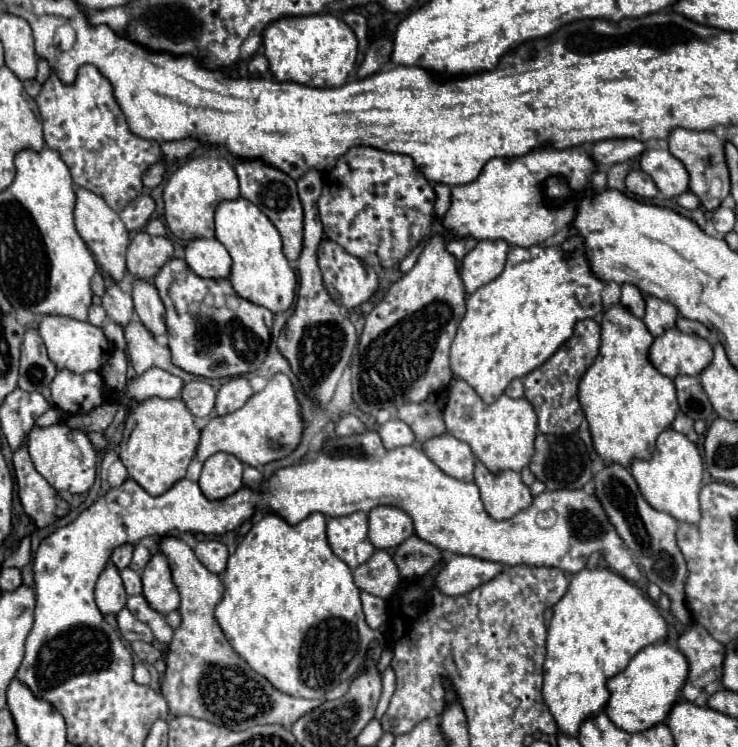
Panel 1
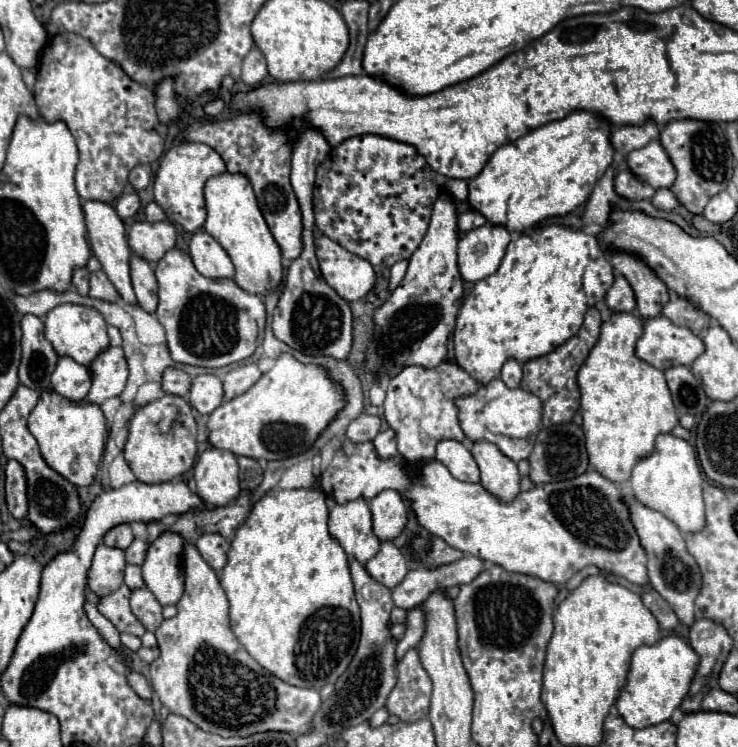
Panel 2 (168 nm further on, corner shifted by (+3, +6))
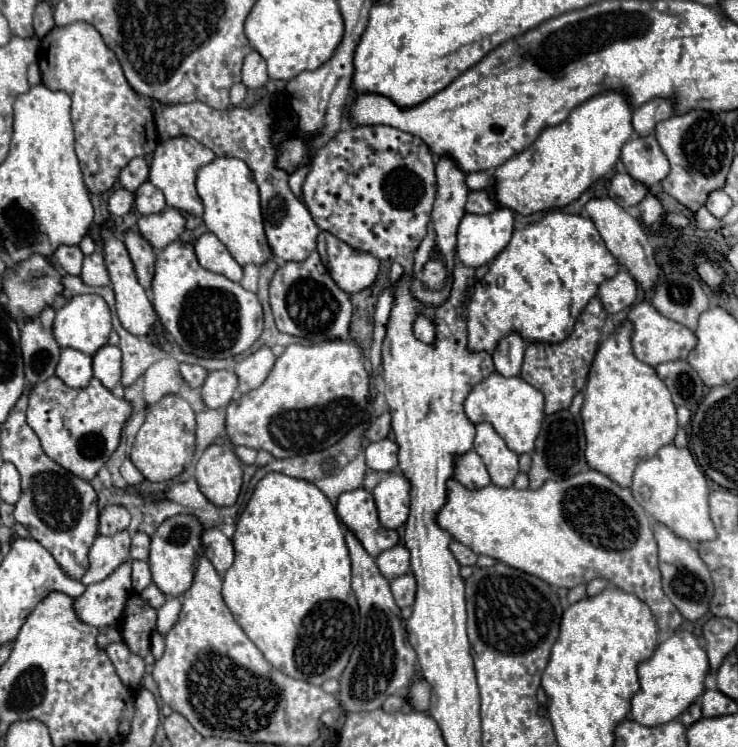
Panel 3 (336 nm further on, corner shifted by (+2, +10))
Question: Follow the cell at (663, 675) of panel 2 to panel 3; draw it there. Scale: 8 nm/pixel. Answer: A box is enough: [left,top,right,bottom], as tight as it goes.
[631,631,709,727]

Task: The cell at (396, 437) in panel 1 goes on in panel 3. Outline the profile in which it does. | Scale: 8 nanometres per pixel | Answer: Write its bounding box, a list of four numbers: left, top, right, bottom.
[365,439,397,471]

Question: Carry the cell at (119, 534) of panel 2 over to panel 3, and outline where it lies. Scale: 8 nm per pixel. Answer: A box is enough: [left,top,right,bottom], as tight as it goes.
[99,505,131,535]

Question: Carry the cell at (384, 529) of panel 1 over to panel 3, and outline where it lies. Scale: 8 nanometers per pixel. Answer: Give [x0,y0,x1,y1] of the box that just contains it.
[375,473,411,529]

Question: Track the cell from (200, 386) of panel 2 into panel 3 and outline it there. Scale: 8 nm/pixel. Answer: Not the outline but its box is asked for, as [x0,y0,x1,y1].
[201,371,237,409]

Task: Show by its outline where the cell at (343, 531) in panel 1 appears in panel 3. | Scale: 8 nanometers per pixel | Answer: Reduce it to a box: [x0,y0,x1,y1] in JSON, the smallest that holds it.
[337,489,399,557]

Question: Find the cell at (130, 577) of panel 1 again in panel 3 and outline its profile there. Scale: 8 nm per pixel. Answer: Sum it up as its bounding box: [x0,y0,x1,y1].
[133,561,151,593]

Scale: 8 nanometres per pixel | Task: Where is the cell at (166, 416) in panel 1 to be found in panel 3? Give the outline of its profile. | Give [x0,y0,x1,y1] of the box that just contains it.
[131,395,195,481]

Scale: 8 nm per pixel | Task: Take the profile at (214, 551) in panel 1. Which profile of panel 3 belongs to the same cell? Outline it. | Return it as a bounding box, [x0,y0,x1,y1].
[203,529,233,575]

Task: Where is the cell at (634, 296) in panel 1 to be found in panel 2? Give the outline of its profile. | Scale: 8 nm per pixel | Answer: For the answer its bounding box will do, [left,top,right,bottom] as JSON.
[606,275,636,311]

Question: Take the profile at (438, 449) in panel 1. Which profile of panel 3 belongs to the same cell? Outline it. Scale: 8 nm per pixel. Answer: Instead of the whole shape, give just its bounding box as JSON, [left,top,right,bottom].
[455,451,491,489]

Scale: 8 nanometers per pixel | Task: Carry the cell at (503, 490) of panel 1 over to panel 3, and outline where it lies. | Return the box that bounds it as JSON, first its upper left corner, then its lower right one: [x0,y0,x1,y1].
[473,423,519,487]

